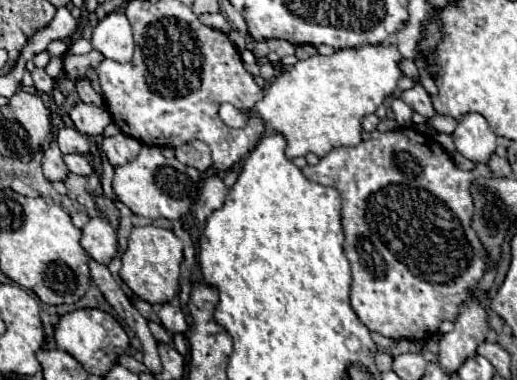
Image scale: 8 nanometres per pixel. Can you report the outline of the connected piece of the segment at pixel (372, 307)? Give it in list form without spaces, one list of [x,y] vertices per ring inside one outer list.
[[[401,127],[401,129],[393,129],[393,131],[371,131],[371,139],[369,141],[361,141],[357,147],[337,147],[333,149],[329,155],[325,155],[317,165],[307,165],[301,169],[303,175],[319,185],[327,185],[327,187],[333,187],[339,191],[341,195],[341,225],[343,225],[343,233],[345,233],[345,245],[343,245],[343,251],[351,263],[351,273],[353,273],[353,285],[351,285],[351,307],[353,311],[357,313],[357,317],[365,323],[365,327],[369,331],[377,331],[385,337],[391,337],[391,339],[415,339],[415,341],[423,341],[423,339],[429,339],[431,335],[435,335],[437,327],[441,321],[455,321],[459,311],[461,311],[461,305],[467,303],[467,299],[471,297],[471,291],[473,287],[479,283],[479,279],[483,277],[485,273],[485,267],[487,267],[487,261],[485,261],[485,247],[481,243],[481,239],[477,237],[475,229],[471,227],[471,221],[473,221],[473,211],[475,211],[475,205],[473,205],[473,197],[471,197],[471,183],[477,179],[477,177],[487,177],[491,179],[493,177],[493,171],[489,169],[487,163],[477,163],[475,169],[471,171],[463,171],[459,169],[453,159],[443,151],[443,147],[411,129],[411,127]]]

